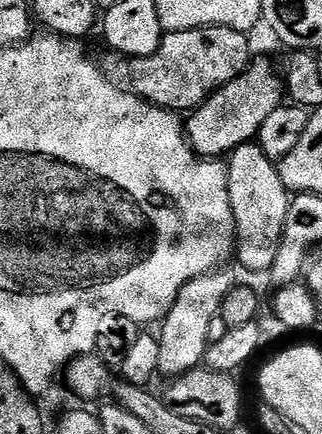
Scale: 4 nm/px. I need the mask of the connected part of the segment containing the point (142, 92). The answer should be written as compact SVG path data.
M231 28L167 31L156 54L133 61L134 77L129 87L133 95L141 96L155 108L166 108L175 114L189 114L199 108L217 88L223 88L235 80L250 64L250 39L247 33Z

